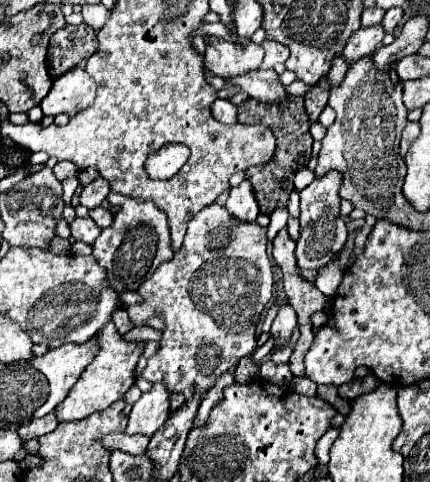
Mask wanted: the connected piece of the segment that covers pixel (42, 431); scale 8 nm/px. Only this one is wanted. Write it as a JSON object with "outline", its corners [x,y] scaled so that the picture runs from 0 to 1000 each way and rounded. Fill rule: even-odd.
{"outline":[[[114,857],[107,865],[70,873],[60,884],[47,884],[40,894],[51,911],[74,911],[74,907],[93,907],[93,902],[107,902],[107,898],[126,894],[130,882],[135,882],[130,861]]]}

